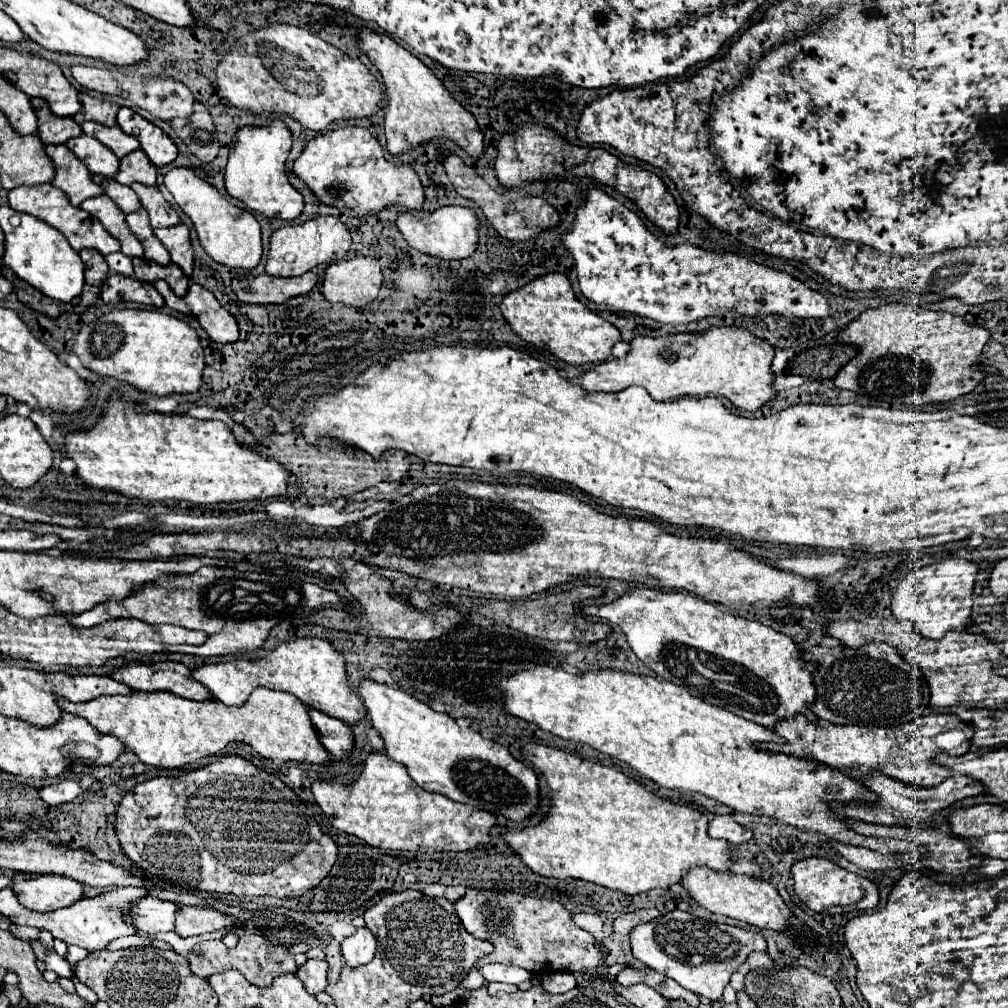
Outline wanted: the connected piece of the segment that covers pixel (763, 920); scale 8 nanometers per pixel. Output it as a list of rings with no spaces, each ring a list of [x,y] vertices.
[[[705,867],[691,869],[687,877],[683,877],[681,885],[691,893],[691,897],[705,907],[711,913],[719,913],[737,921],[745,921],[749,925],[755,925],[759,929],[771,929],[771,931],[787,931],[789,929],[789,919],[791,919],[791,909],[785,905],[777,889],[761,879],[751,879],[747,875],[737,875],[737,873],[715,873],[707,871]]]

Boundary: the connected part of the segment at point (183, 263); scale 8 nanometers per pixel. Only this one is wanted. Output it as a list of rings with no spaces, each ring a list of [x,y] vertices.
[[[179,223],[175,227],[161,227],[161,229],[153,229],[157,239],[165,245],[165,249],[171,255],[171,261],[175,265],[179,265],[183,269],[183,273],[187,273],[187,277],[191,275],[193,269],[193,249],[191,249],[191,241],[189,241],[189,229]]]

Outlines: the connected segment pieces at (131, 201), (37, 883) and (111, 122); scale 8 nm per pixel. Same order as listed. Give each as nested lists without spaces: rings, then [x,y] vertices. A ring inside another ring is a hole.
[[[93,175],[91,177],[97,185],[101,185],[105,189],[105,195],[109,195],[113,199],[113,203],[123,211],[123,213],[133,213],[135,209],[139,209],[139,199],[135,197],[135,191],[131,187],[125,187],[125,185],[119,185],[117,181],[109,179],[109,177],[99,177],[99,175]]]
[[[39,875],[25,881],[15,881],[11,887],[19,903],[37,913],[49,913],[77,903],[83,897],[83,885],[59,875]]]
[[[79,93],[79,101],[81,101],[81,111],[73,117],[75,123],[83,123],[83,121],[95,121],[101,123],[105,127],[115,127],[117,125],[117,111],[119,105],[117,103],[109,103],[109,101],[101,101],[95,97],[89,97],[85,93]]]

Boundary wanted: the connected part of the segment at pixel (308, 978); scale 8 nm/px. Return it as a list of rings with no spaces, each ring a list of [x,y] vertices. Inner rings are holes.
[[[309,959],[305,965],[299,967],[297,977],[301,979],[307,993],[315,995],[319,991],[325,991],[325,985],[327,985],[327,961]]]

